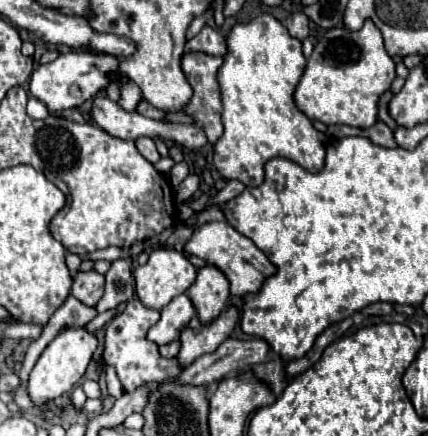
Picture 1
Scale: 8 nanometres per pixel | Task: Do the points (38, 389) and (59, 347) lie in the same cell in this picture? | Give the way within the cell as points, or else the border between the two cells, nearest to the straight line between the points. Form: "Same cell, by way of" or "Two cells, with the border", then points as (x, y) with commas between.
Same cell, by way of (45, 385)

